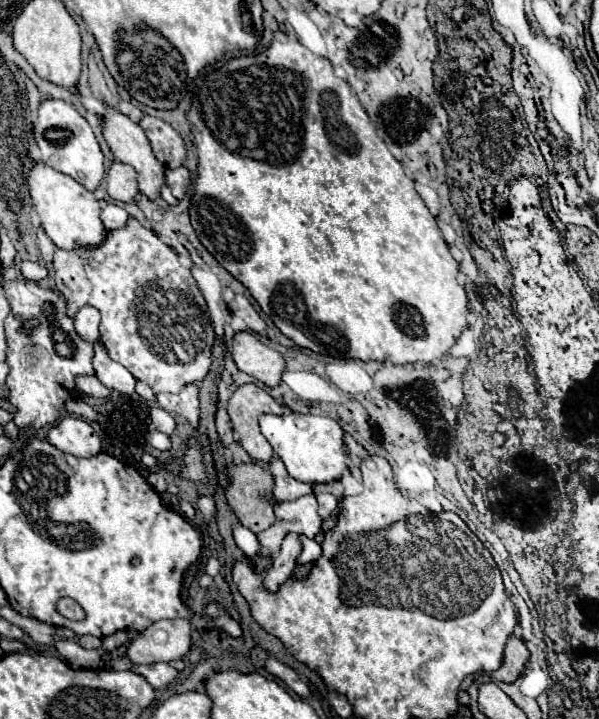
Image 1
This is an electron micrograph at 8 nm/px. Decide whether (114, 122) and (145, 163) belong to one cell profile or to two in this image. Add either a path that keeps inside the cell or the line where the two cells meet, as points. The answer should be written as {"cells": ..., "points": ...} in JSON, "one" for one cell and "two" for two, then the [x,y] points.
{"cells":"one","points":[[130,141]]}

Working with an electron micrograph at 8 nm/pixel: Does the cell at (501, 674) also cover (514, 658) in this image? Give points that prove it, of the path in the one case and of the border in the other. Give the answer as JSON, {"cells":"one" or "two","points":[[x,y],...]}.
{"cells":"one","points":[[509,666]]}

